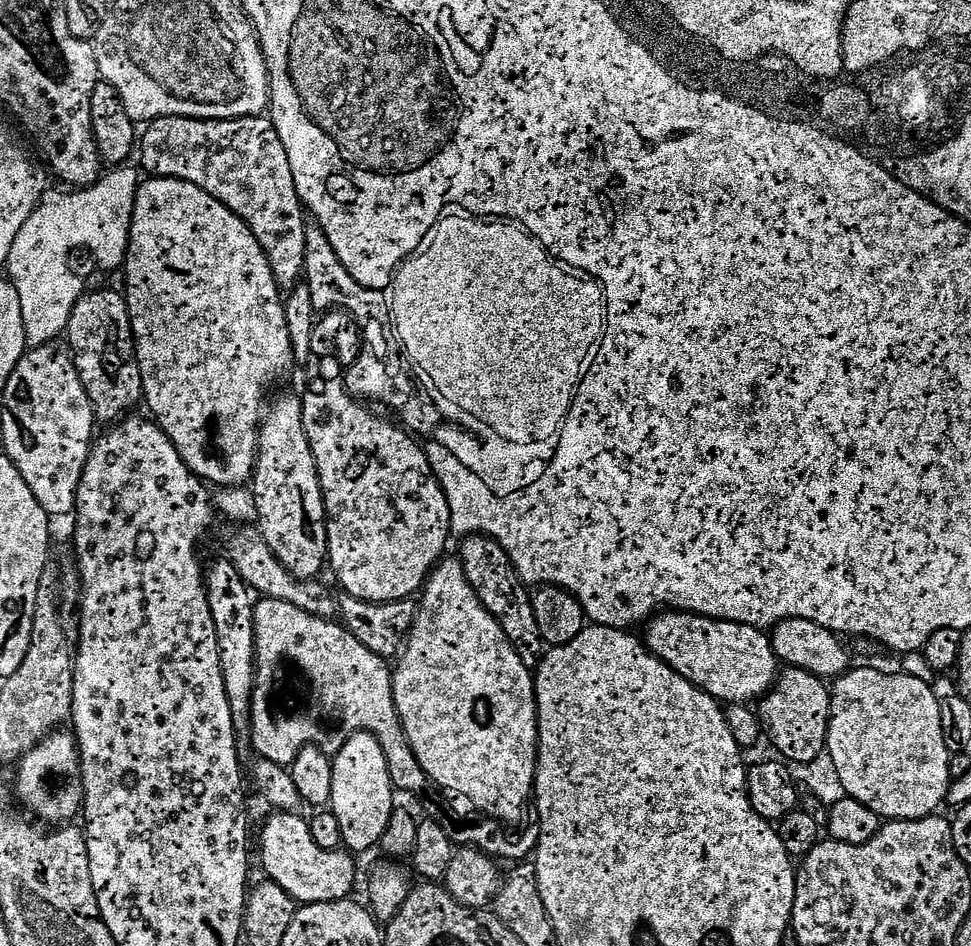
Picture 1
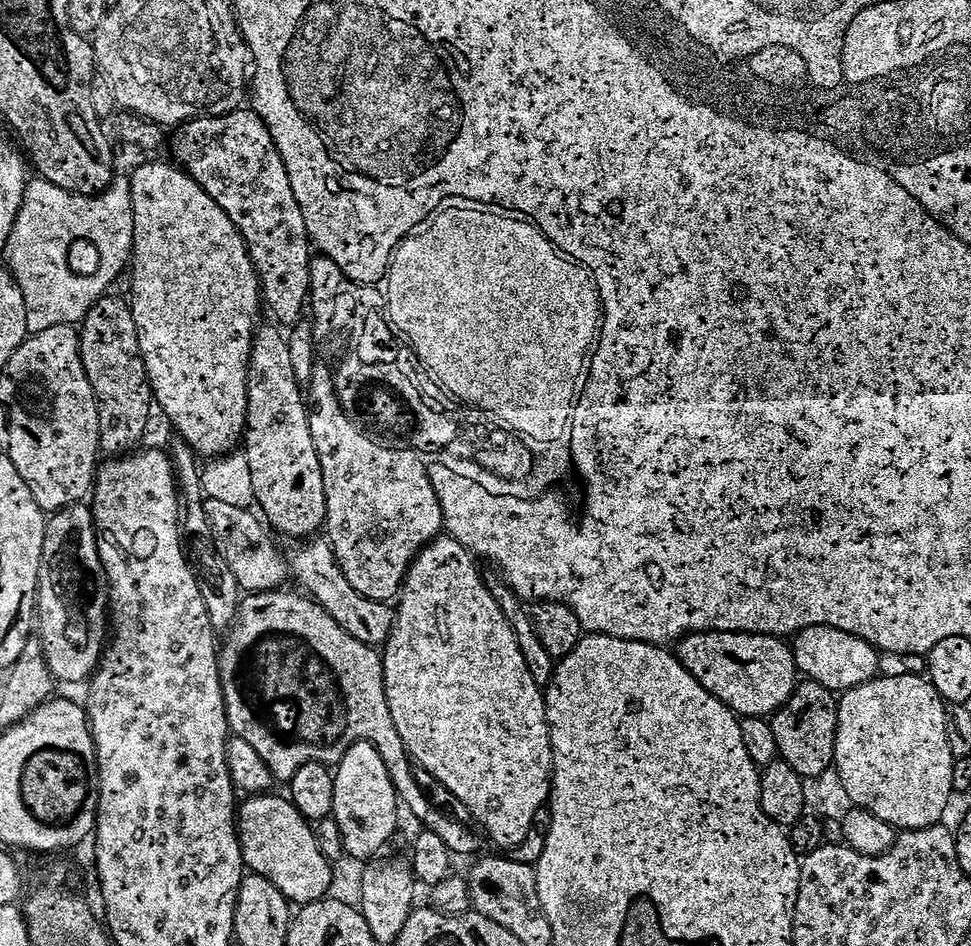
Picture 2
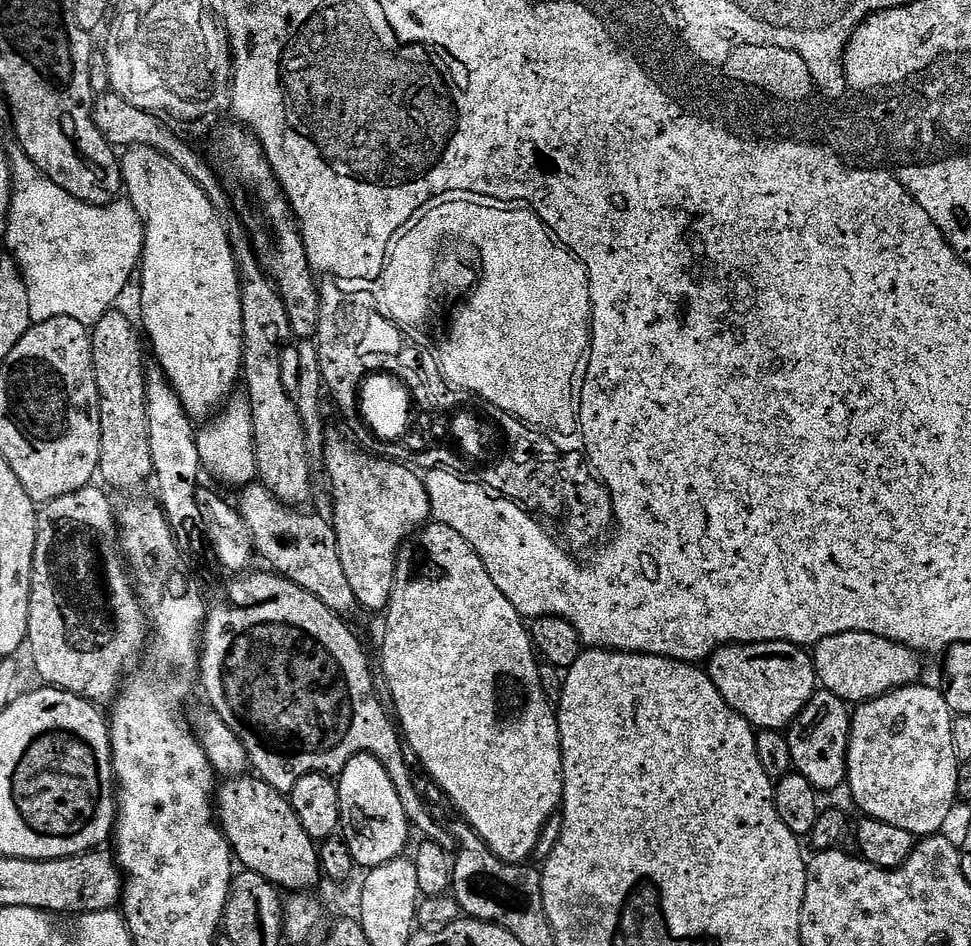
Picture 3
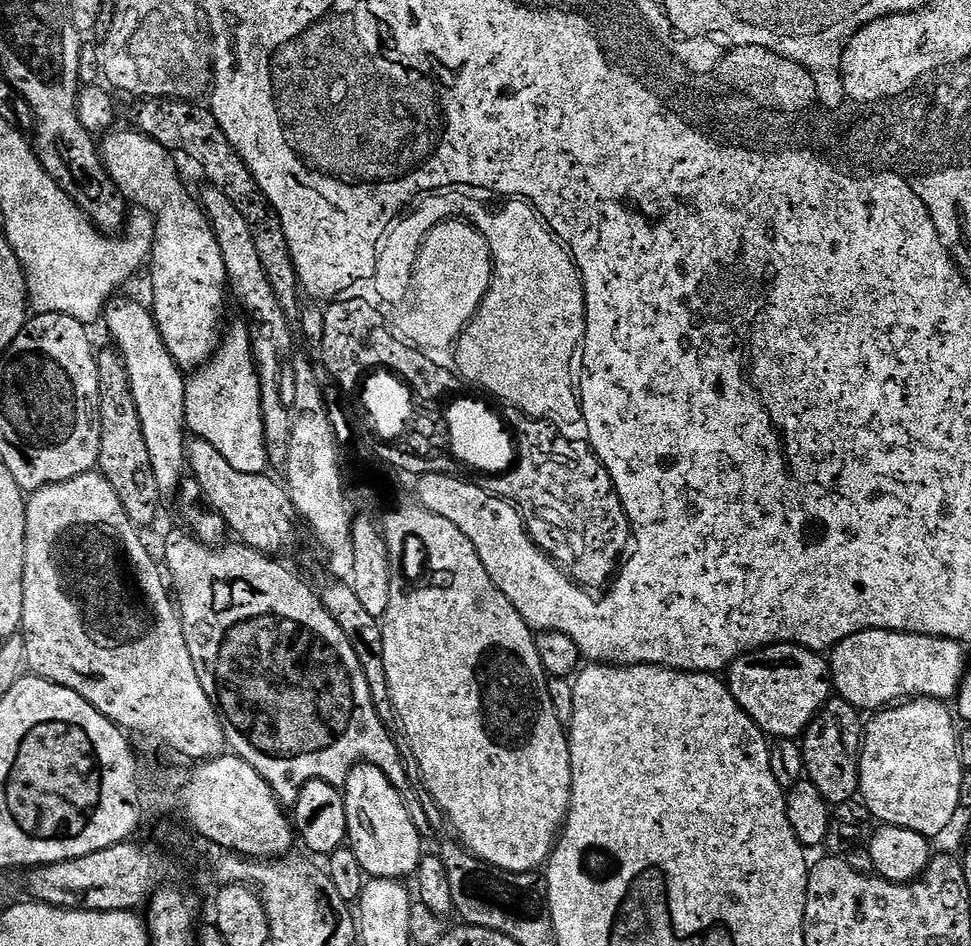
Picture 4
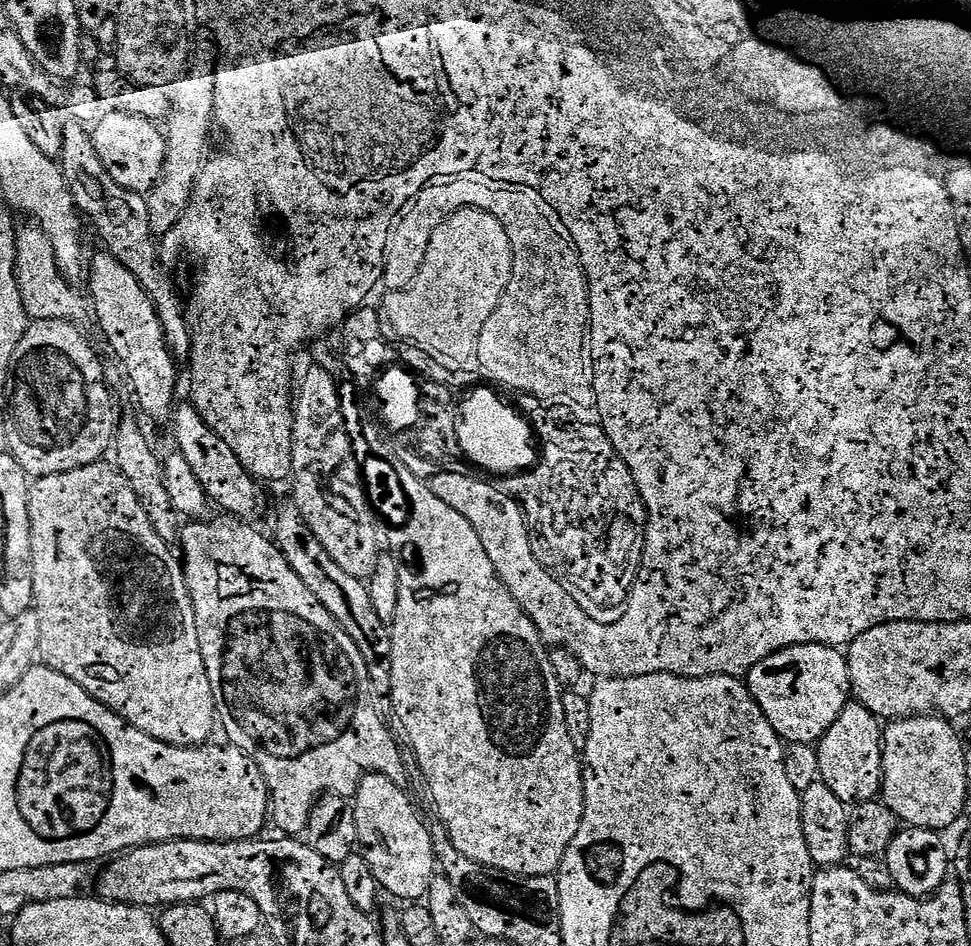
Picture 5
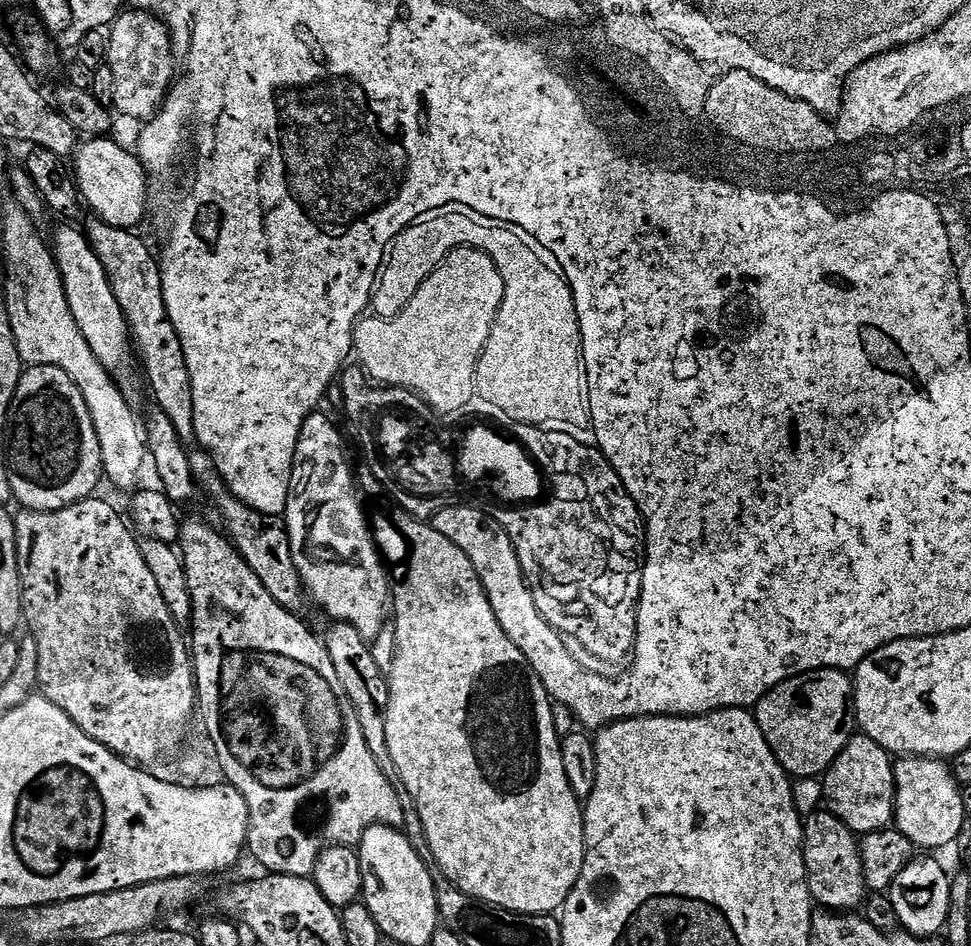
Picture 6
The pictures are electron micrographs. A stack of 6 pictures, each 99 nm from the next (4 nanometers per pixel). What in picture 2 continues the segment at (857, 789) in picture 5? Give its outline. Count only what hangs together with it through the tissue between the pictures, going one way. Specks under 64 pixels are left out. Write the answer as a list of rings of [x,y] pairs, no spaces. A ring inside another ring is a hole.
[[[805,679],[797,683],[792,697],[771,717],[770,723],[777,738],[779,759],[785,760],[798,775],[816,777],[833,767],[838,730],[838,700],[833,692]]]

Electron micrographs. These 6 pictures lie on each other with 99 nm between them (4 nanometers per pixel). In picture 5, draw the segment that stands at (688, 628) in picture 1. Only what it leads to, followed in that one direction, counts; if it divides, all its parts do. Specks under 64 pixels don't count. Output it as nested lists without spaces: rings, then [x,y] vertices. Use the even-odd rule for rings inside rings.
[[[795,644],[778,650],[746,673],[746,683],[770,726],[789,745],[815,745],[834,726],[852,696],[847,655],[825,644]]]

